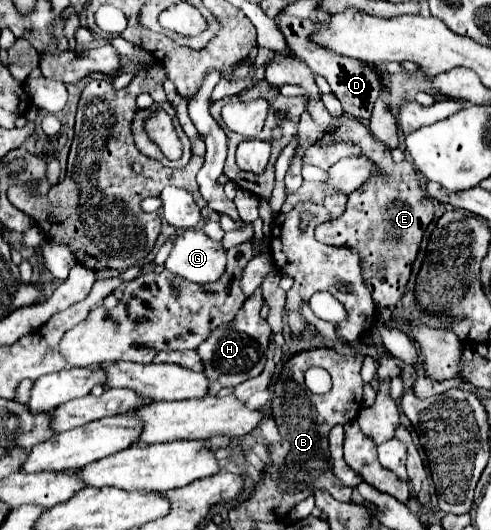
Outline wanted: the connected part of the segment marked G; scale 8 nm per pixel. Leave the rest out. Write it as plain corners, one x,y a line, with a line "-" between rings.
186,229
176,237
164,267
194,283
214,283
226,271
226,249
202,229

